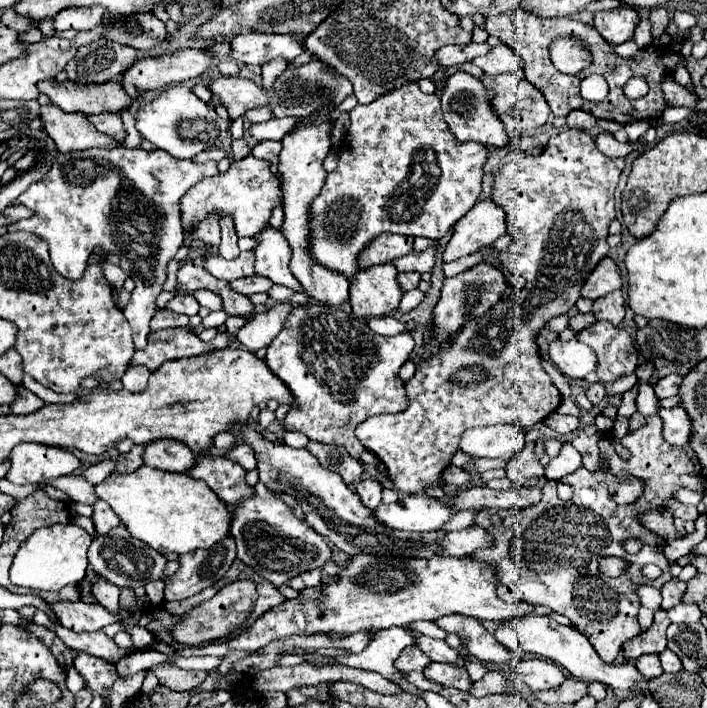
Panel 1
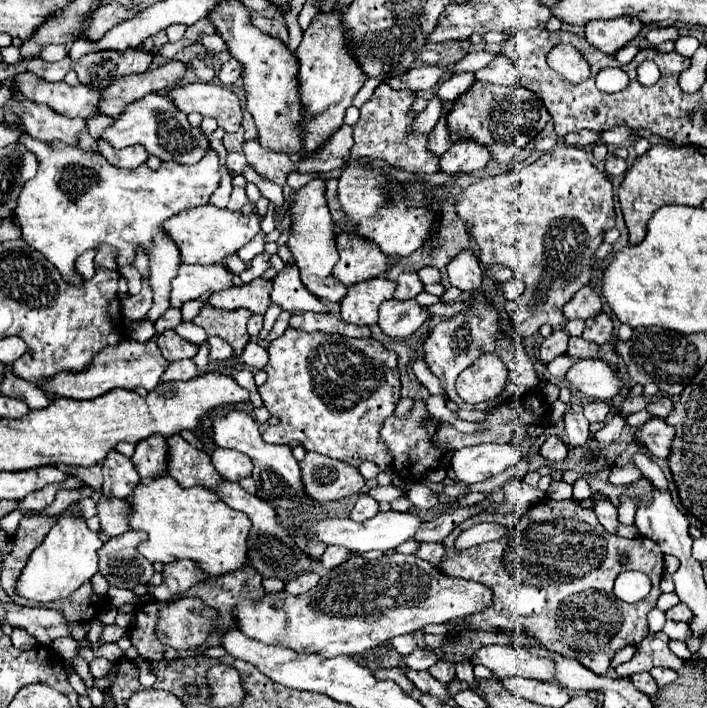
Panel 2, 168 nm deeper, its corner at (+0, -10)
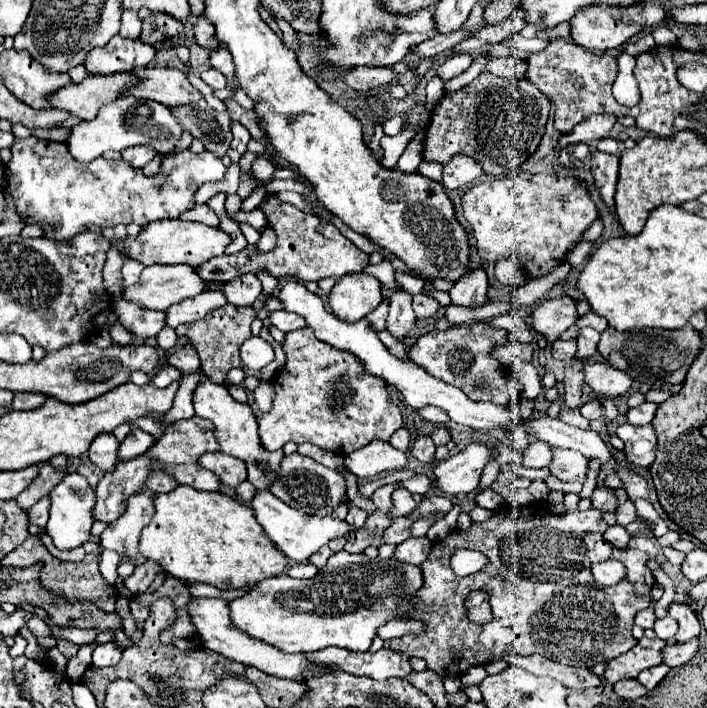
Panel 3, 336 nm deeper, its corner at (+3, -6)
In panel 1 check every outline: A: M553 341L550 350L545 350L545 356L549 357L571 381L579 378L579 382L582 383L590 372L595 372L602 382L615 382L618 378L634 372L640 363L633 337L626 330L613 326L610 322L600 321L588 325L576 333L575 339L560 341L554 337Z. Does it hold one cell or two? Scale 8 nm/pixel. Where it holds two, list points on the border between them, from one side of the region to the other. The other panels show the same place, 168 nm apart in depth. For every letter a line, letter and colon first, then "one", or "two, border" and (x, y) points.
A: two, border (575, 339), (585, 343), (595, 354), (597, 358), (595, 371)

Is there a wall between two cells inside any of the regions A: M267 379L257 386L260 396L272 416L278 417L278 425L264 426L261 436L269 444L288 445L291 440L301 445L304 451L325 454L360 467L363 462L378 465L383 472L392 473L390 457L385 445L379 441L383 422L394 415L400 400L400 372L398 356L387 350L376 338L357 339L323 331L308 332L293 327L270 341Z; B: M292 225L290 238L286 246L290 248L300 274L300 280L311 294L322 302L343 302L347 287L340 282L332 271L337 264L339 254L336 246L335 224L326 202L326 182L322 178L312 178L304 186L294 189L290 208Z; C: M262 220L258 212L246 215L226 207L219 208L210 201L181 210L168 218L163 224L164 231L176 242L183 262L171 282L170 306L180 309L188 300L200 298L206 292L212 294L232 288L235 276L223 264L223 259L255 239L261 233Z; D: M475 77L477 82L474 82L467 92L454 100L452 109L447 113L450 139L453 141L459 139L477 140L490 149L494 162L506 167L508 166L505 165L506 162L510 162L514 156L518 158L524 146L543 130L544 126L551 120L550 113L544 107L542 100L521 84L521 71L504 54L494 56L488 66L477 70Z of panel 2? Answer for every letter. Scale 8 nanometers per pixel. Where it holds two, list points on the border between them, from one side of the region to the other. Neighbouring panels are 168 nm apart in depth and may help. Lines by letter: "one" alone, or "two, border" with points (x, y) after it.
A: one
B: one
C: two, border (183, 263), (203, 264), (222, 263)
D: two, border (477, 81), (488, 81), (503, 85), (520, 83)

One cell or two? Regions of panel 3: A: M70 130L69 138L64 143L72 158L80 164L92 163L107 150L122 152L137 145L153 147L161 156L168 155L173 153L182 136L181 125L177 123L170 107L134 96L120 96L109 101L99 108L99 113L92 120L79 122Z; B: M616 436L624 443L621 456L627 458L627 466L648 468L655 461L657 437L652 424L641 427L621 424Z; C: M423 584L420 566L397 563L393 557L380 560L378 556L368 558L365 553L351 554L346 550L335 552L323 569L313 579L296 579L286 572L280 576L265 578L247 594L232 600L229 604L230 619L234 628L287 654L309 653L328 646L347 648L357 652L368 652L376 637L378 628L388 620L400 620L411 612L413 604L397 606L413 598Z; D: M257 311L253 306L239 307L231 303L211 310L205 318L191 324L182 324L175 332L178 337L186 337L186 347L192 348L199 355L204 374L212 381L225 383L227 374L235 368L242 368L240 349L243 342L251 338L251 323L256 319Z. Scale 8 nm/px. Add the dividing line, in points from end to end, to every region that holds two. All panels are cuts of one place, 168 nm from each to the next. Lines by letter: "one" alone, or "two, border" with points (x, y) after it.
A: one
B: one
C: one
D: one

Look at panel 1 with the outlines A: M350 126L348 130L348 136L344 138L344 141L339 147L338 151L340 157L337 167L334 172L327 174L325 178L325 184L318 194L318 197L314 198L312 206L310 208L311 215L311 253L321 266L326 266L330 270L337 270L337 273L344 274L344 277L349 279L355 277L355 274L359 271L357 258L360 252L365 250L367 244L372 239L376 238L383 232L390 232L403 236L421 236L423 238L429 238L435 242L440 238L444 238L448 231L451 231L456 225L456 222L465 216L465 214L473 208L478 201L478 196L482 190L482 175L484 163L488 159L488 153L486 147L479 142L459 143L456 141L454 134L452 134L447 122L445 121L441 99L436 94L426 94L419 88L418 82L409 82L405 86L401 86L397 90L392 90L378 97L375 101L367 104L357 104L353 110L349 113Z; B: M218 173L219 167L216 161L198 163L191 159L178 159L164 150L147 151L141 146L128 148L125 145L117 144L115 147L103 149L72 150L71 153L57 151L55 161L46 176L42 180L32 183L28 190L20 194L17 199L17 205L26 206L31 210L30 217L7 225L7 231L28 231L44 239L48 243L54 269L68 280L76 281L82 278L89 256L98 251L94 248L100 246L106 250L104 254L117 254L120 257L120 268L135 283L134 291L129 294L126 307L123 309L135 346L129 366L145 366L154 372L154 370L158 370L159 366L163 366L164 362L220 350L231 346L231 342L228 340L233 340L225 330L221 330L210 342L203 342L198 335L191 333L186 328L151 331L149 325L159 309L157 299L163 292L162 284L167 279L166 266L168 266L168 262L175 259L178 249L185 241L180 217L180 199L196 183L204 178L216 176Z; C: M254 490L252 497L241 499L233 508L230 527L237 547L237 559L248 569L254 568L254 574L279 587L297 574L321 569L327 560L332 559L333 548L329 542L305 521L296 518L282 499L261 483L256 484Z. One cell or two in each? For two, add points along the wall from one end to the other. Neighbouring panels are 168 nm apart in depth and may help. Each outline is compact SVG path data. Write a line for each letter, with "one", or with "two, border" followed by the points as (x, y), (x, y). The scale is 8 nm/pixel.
A: one
B: two, border (150, 330), (146, 336), (144, 346), (135, 349)
C: one

